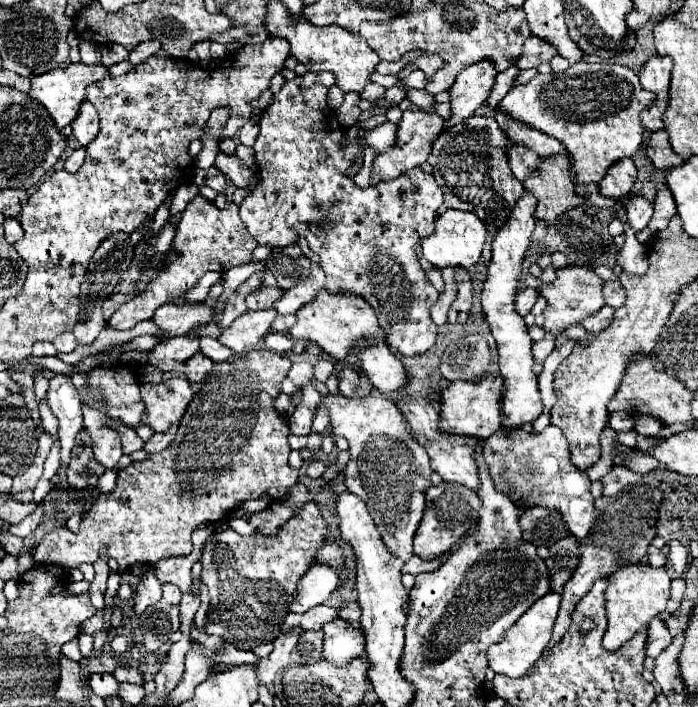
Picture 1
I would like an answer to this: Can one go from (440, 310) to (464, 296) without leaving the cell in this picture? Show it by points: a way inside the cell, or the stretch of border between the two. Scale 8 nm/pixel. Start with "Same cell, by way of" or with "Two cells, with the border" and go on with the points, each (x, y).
Two cells, with the border (451, 307), (457, 295), (456, 269)

